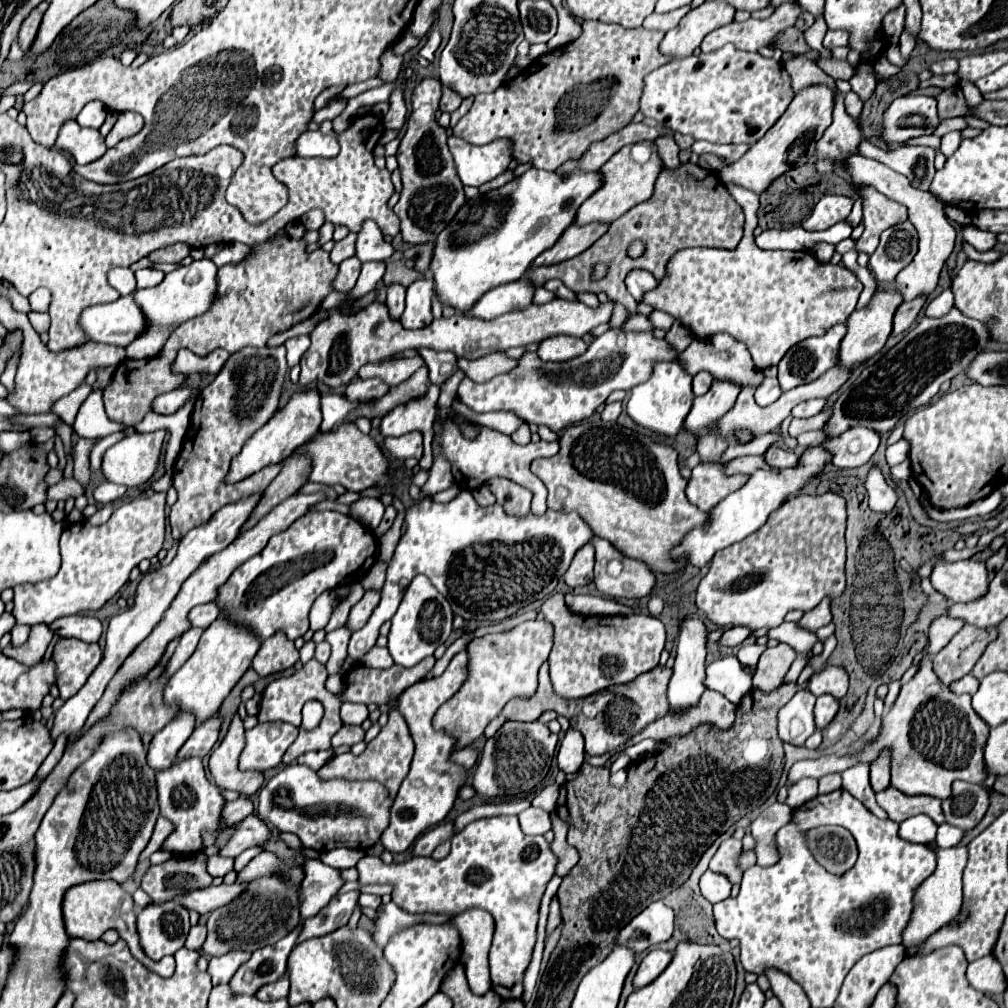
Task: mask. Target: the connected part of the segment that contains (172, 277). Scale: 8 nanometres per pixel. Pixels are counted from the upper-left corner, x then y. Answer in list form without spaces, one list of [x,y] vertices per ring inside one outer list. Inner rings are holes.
[[[200,259],[200,261],[192,261],[190,265],[168,273],[164,277],[164,281],[156,287],[136,289],[134,299],[140,305],[142,315],[146,317],[146,327],[140,333],[140,337],[136,337],[126,347],[126,357],[132,357],[132,359],[154,357],[178,325],[208,311],[208,307],[216,295],[216,271],[218,271],[218,267],[210,259]]]

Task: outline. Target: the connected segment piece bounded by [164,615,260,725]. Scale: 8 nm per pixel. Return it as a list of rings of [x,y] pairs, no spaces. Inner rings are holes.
[[[220,615],[200,637],[200,643],[192,657],[170,677],[166,689],[164,689],[164,703],[168,707],[176,707],[176,715],[190,713],[198,723],[208,721],[208,717],[216,715],[222,701],[228,697],[232,687],[240,681],[240,677],[250,667],[256,651],[260,647],[260,641],[250,635],[250,631],[244,631],[242,627],[232,625],[230,621]]]

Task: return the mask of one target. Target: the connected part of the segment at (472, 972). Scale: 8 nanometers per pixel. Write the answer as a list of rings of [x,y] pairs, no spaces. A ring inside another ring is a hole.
[[[470,909],[446,921],[456,927],[462,939],[462,963],[470,989],[474,993],[486,993],[490,989],[488,951],[494,935],[494,919],[484,909]]]

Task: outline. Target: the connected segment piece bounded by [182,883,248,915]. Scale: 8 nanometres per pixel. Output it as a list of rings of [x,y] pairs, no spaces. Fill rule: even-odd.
[[[220,883],[220,885],[210,885],[206,889],[196,889],[190,895],[182,897],[184,907],[188,909],[196,909],[200,915],[210,913],[222,905],[228,905],[232,899],[236,899],[240,895],[240,891],[244,891],[248,883]]]

